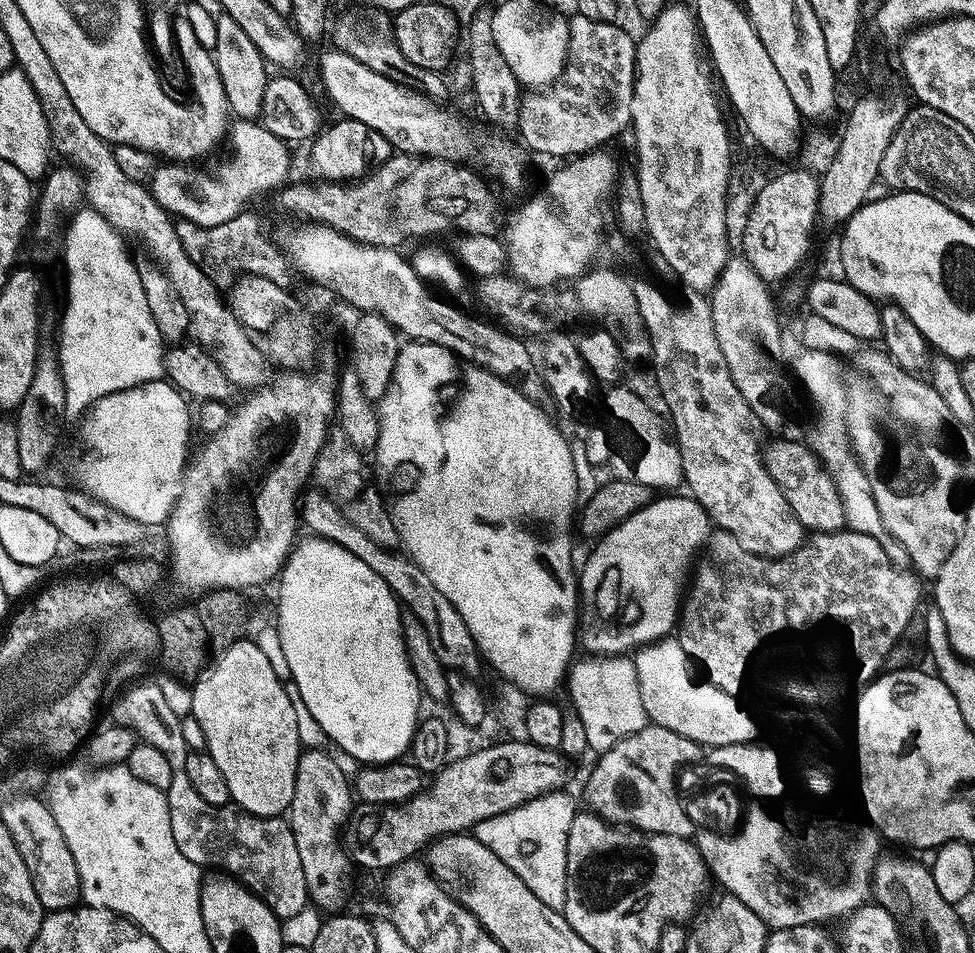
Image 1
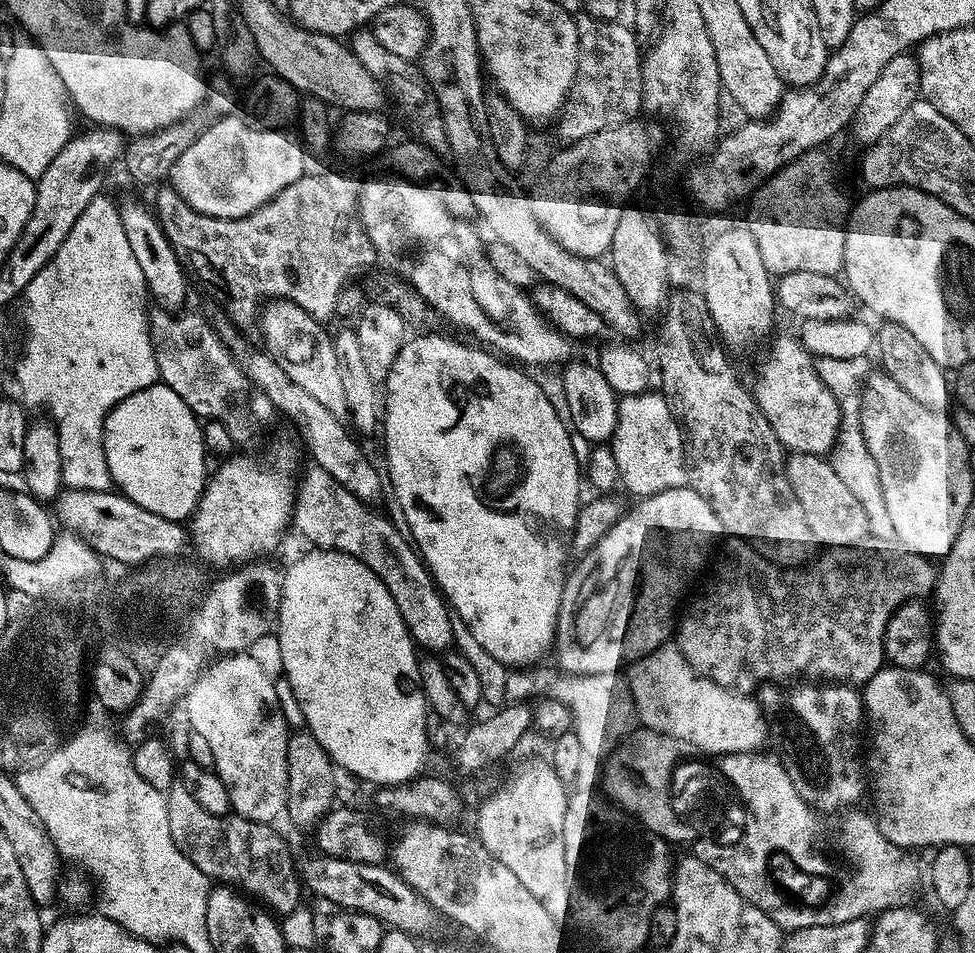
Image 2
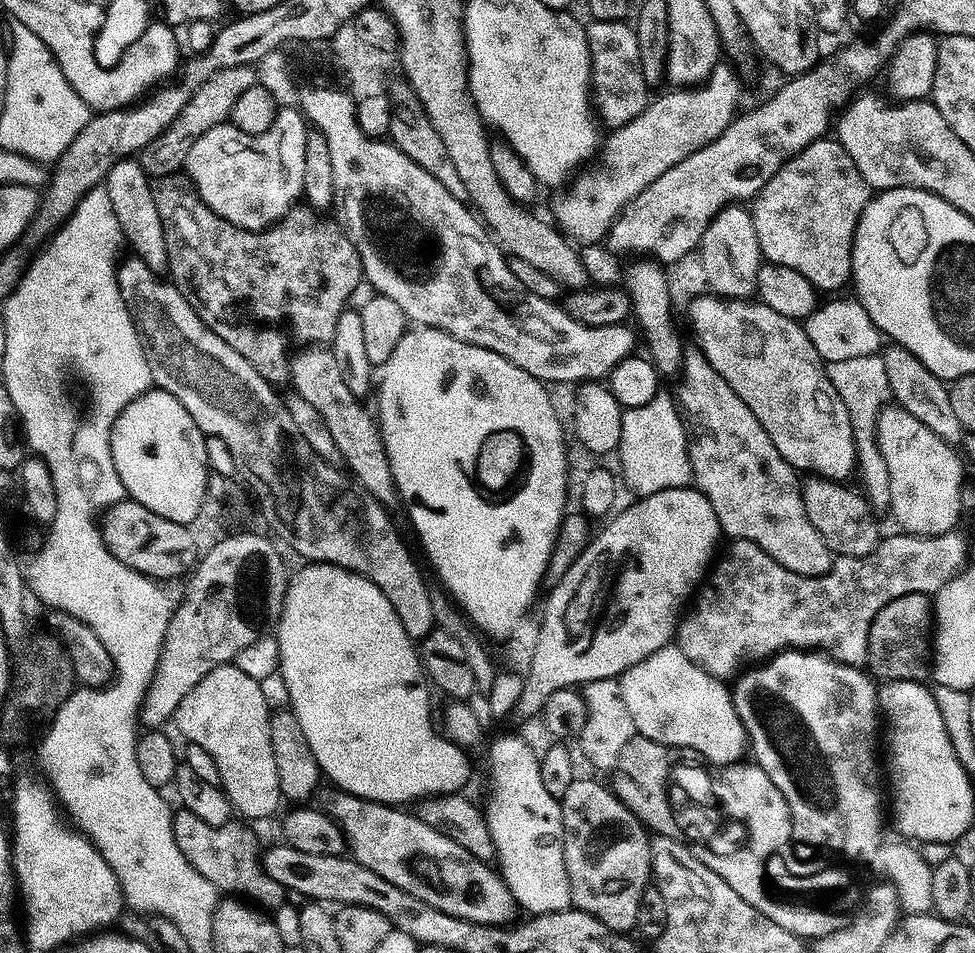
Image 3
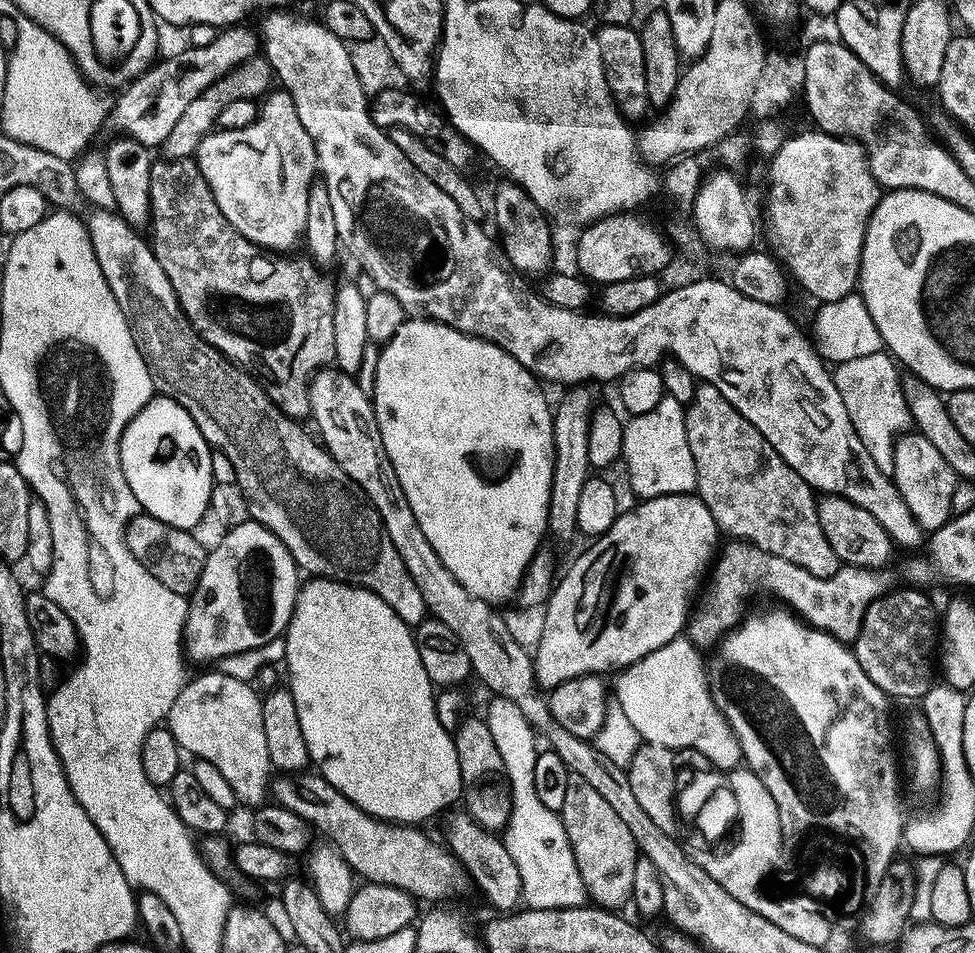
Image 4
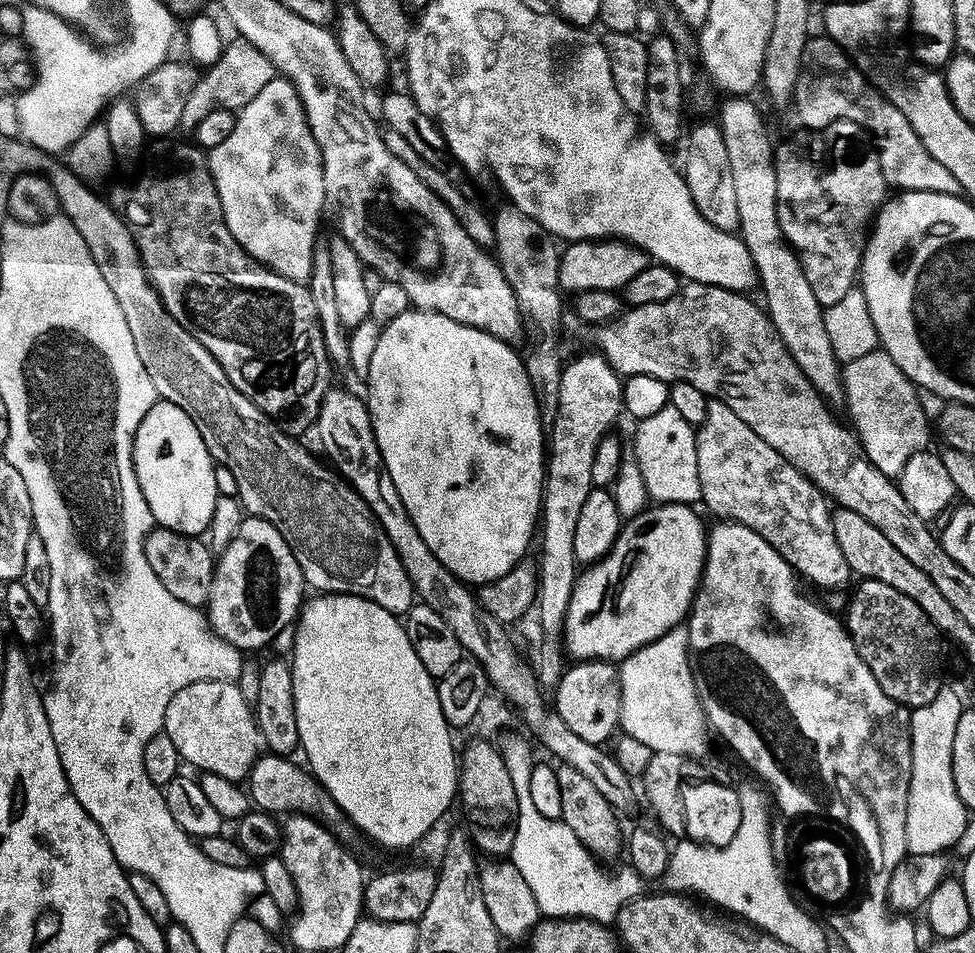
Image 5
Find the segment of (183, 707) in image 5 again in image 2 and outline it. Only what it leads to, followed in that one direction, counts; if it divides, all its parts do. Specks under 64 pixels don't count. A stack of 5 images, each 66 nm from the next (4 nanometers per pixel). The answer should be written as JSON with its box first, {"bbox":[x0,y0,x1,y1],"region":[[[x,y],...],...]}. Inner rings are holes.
{"bbox":[186,654,290,824],"region":[[[240,654],[244,656],[225,655],[223,658],[217,659],[215,663],[209,667],[208,671],[201,676],[196,685],[189,690],[186,697],[186,705],[188,704],[188,728],[191,731],[202,734],[202,738],[206,738],[206,743],[210,745],[210,750],[214,750],[214,769],[217,776],[222,778],[222,782],[230,789],[230,798],[232,799],[232,812],[241,816],[244,820],[250,822],[258,822],[259,824],[277,823],[279,816],[285,815],[288,807],[288,741],[290,739],[290,729],[287,720],[285,720],[282,710],[280,709],[280,699],[276,693],[276,684],[273,677],[266,674],[266,670],[262,670],[262,666],[256,660],[255,655]]]}

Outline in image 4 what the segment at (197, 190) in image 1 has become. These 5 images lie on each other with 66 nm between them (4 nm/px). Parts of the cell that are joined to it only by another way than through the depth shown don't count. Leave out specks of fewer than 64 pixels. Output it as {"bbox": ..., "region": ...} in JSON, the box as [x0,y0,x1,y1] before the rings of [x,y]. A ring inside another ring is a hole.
{"bbox":[194,91,318,254],"region":[[[273,91],[248,129],[212,132],[194,159],[222,214],[251,244],[288,254],[284,252],[305,239],[310,192],[318,180],[318,161],[314,142],[306,134],[306,126],[302,126],[302,118],[298,118],[298,110],[287,92]]]}

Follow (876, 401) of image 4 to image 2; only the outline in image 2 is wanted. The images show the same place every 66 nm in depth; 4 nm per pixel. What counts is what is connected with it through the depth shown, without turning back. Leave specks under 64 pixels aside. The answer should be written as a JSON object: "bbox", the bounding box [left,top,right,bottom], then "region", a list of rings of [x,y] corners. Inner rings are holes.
{"bbox":[816,358,896,538],"region":[[[822,358],[816,360],[816,370],[818,378],[834,394],[842,414],[840,437],[830,453],[834,470],[838,470],[838,478],[842,478],[842,483],[854,494],[854,498],[858,498],[862,510],[866,510],[871,535],[892,538],[895,537],[896,531],[890,513],[886,511],[886,500],[882,498],[882,482],[878,478],[878,466],[875,465],[874,458],[870,458],[870,450],[862,434],[862,402],[860,401],[862,386],[867,385],[869,376],[874,372],[874,368],[868,363],[865,358]]]}

